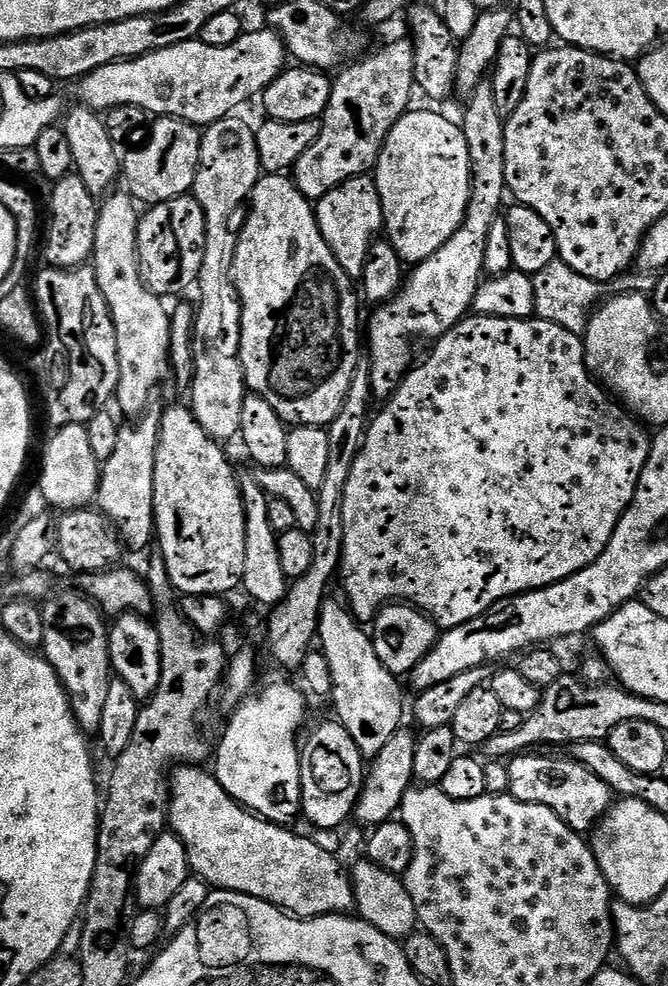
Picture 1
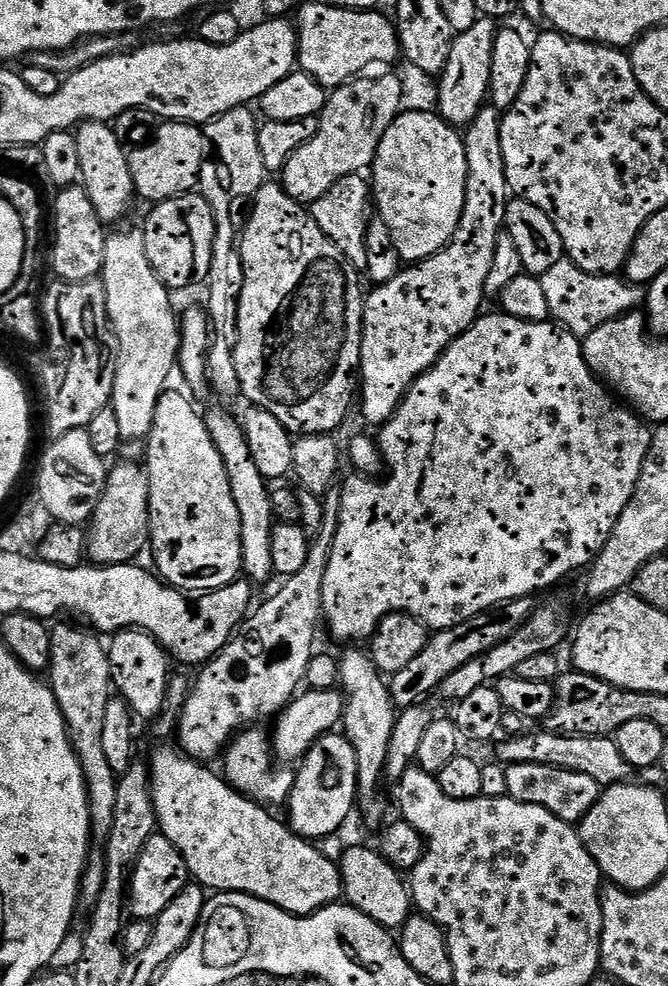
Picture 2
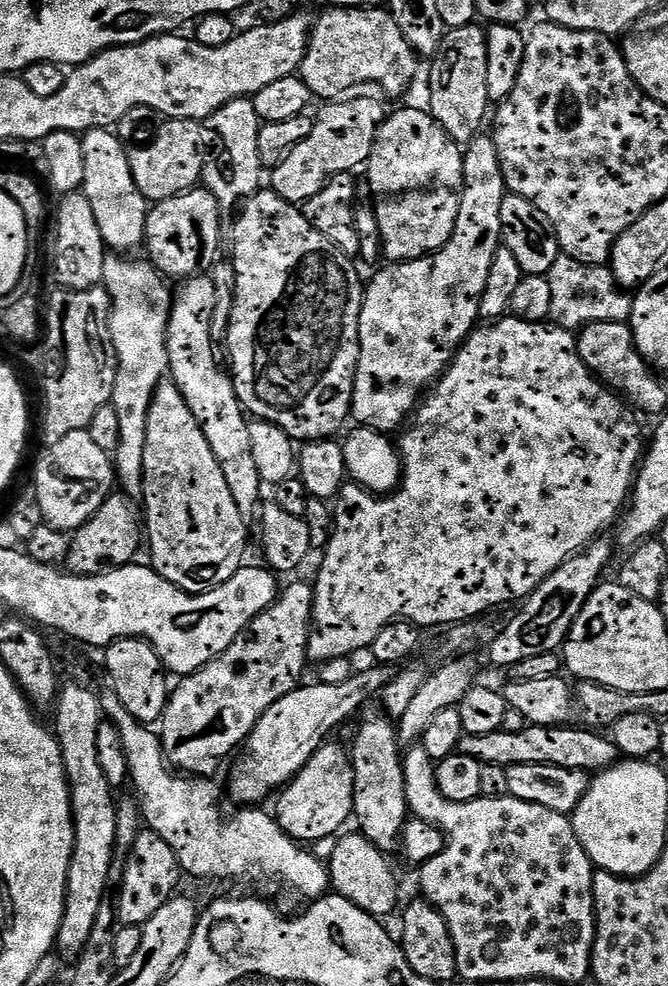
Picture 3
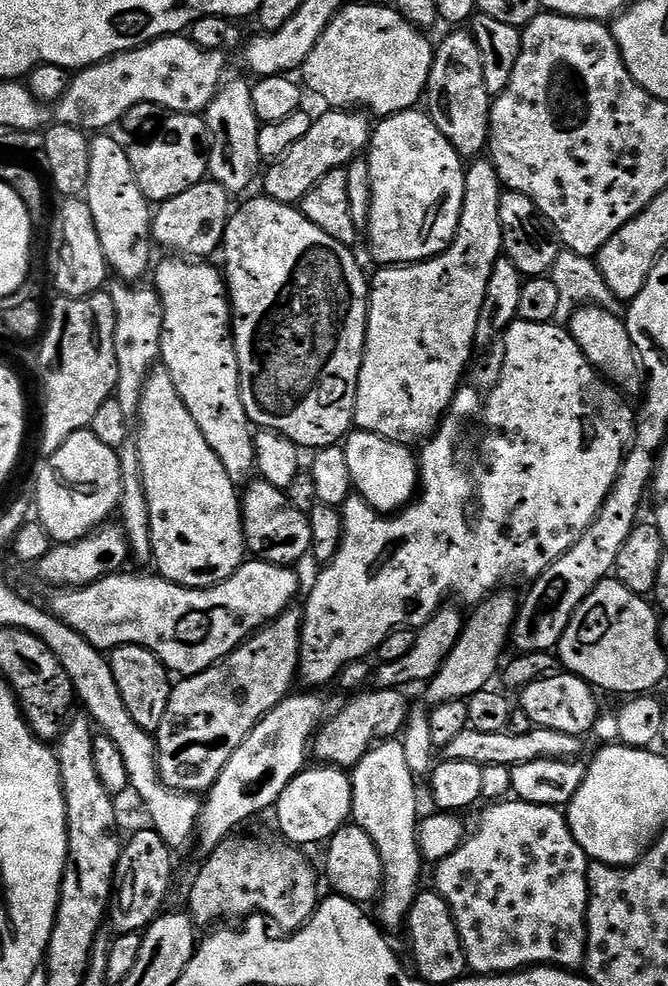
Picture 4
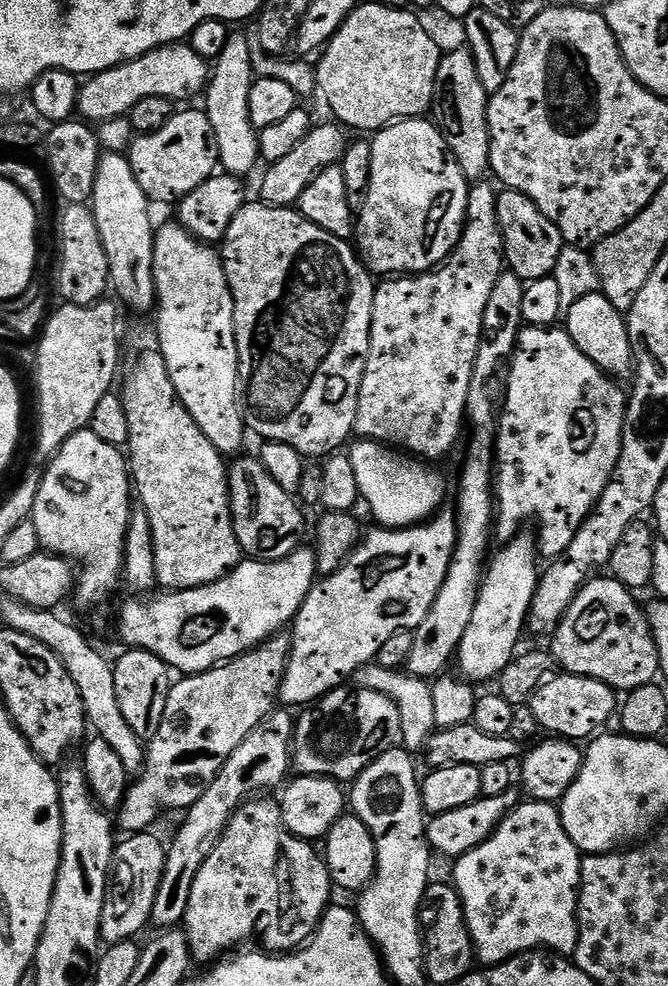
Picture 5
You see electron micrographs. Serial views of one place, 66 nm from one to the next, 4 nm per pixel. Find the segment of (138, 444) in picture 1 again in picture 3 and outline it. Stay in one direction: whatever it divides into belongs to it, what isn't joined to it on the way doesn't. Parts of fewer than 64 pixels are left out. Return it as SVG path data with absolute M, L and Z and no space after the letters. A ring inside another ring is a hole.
M113 494L84 525L71 533L68 545L67 571L76 576L97 576L121 568L137 559L136 551L142 548L142 520L132 508L127 496Z

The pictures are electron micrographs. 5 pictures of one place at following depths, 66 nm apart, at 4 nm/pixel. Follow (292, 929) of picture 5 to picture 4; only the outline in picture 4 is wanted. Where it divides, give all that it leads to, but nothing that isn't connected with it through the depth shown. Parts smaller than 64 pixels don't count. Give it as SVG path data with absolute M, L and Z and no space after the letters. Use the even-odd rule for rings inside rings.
M236 839L225 840L205 859L208 861L197 874L186 900L192 919L197 925L204 926L227 921L224 920L227 916L247 918L259 914L273 925L276 923L284 934L303 928L315 914L322 896L316 885L316 872L311 862L300 853L303 851L287 842L263 844L260 840Z

